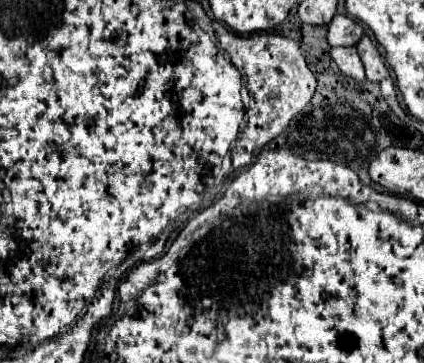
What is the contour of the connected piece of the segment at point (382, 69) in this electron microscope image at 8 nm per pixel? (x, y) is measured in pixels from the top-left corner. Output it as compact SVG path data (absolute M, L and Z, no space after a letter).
M365 35L357 45L357 53L365 65L365 73L367 73L367 81L371 83L379 83L383 79L389 77L389 69L383 63L383 57L379 55L377 47L373 45L373 41Z

